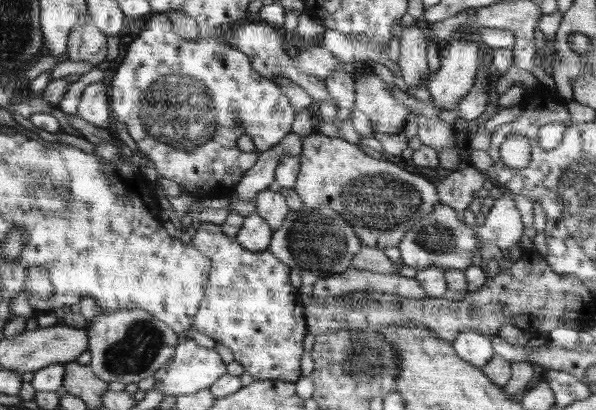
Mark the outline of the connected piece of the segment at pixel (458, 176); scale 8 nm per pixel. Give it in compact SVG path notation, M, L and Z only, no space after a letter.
M466 164L453 171L436 185L441 204L449 205L459 219L465 219L467 207L472 206L473 197L483 188L486 176L473 165Z

